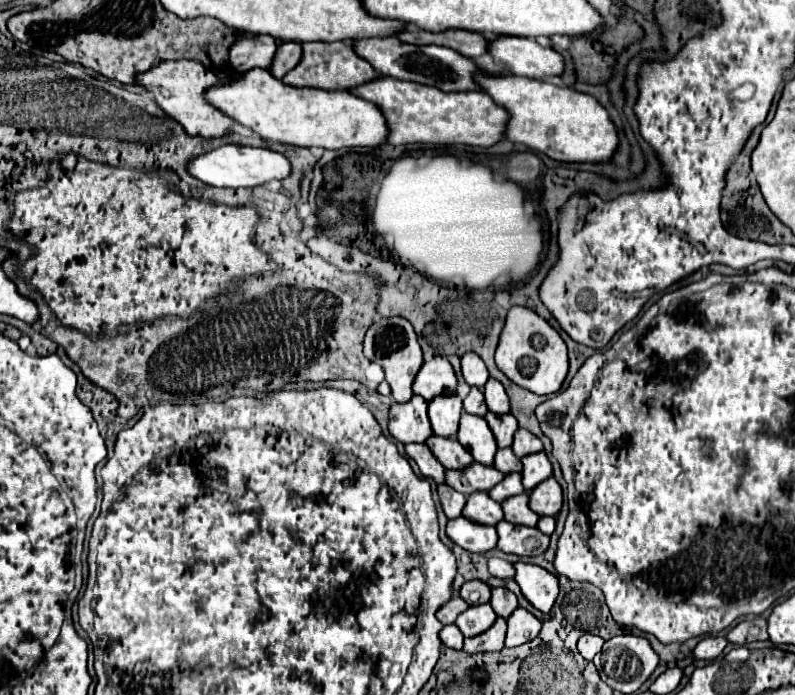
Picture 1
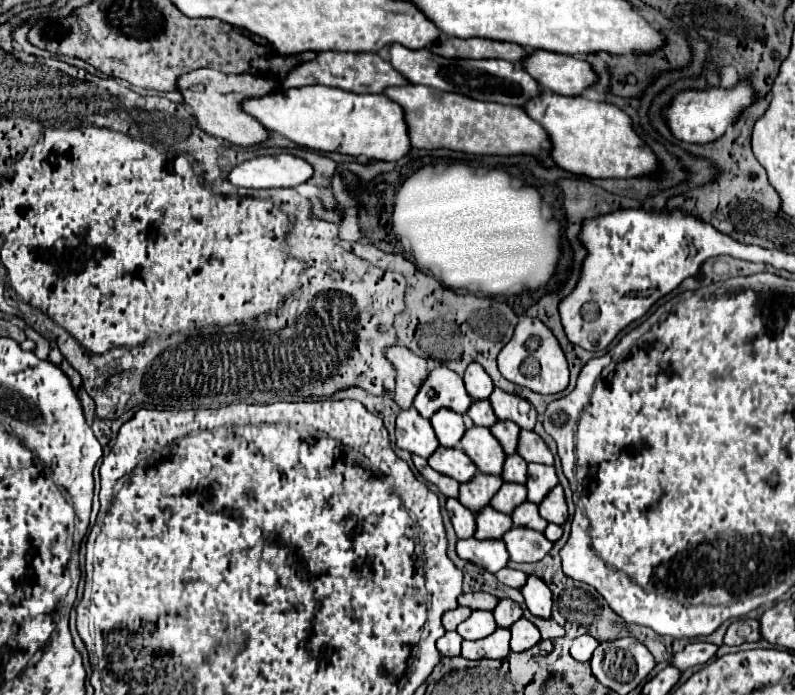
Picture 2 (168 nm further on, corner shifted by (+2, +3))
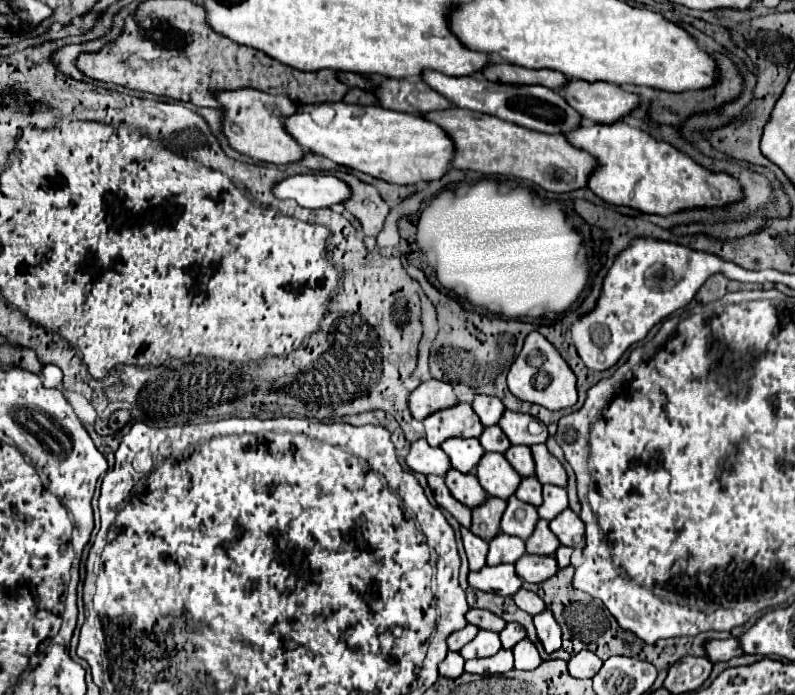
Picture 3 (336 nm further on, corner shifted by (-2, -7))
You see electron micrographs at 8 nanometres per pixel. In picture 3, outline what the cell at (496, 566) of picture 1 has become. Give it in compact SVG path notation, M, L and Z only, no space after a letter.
M520 588L518 594L514 594L514 600L516 600L518 608L522 608L524 612L528 612L530 616L536 616L536 614L540 614L540 612L546 610L544 600L540 600L538 594L534 594L530 590L524 590L524 588Z

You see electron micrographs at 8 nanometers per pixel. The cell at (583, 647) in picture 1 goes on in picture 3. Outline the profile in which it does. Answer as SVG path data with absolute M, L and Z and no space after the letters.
M582 650L568 660L568 672L574 678L594 678L600 668L602 660L590 650Z

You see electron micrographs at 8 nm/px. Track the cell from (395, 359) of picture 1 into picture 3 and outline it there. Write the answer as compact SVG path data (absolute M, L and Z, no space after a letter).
M428 380L410 394L410 412L416 420L424 420L442 408L456 406L458 402L460 398L456 396L452 384L442 380Z

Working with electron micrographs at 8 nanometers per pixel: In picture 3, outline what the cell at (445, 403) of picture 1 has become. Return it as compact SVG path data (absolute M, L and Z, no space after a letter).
M478 438L446 440L446 444L442 444L442 450L448 454L452 468L456 468L462 474L474 472L480 458L484 456L484 448L480 446Z

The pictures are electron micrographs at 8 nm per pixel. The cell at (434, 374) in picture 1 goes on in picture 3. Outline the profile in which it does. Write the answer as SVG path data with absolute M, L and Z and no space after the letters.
M466 402L458 404L458 408L434 412L434 416L424 420L424 426L430 446L440 446L448 438L478 438L484 432L472 406Z

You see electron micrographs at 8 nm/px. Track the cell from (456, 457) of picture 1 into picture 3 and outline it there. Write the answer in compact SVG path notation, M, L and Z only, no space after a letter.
M452 468L446 474L446 486L452 492L452 496L458 502L462 502L464 506L468 506L470 510L486 502L486 492L482 490L482 486L478 484L474 474L472 476L462 476L462 472Z

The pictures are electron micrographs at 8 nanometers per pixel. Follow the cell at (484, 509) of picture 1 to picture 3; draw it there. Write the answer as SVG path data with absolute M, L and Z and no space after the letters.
M500 534L494 540L490 540L490 552L488 552L488 566L498 566L498 564L514 564L522 554L526 552L526 546L518 536L506 536Z

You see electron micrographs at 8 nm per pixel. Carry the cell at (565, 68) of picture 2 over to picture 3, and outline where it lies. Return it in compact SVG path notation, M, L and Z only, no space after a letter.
M570 80L570 84L560 92L574 110L596 124L614 124L624 120L632 110L640 106L640 98L636 94L626 92L616 84Z

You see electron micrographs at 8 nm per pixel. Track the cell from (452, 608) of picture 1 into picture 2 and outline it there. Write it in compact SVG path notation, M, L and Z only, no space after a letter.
M458 606L458 608L454 608L454 610L448 610L444 616L442 616L442 624L444 624L444 628L446 630L456 630L456 626L462 622L462 620L466 620L466 616L470 616L470 608L466 608L466 606Z

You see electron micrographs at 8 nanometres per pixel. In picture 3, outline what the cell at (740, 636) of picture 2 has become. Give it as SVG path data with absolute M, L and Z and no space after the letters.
M728 638L728 640L710 640L706 644L706 658L716 664L716 662L726 662L734 656L742 656L740 644L736 638Z

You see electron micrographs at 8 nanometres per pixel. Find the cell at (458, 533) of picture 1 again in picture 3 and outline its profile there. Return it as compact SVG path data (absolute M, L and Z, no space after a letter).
M502 564L498 568L488 566L482 568L482 572L470 572L468 582L476 590L494 592L498 596L514 596L522 588L512 564Z

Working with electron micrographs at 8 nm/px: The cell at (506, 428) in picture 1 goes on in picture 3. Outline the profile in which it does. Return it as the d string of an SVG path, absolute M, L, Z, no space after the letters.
M510 446L504 456L506 456L506 460L510 462L510 466L512 466L522 478L534 476L534 458L532 458L530 448Z

